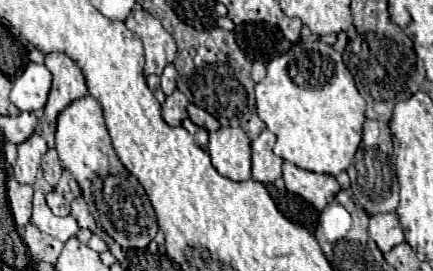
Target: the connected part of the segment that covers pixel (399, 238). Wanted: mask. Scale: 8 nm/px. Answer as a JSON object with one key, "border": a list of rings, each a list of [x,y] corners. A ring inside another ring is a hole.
{"border":[[[386,212],[386,214],[374,214],[370,216],[370,236],[378,244],[382,252],[392,250],[394,246],[404,242],[404,232],[400,228],[396,212]]]}

